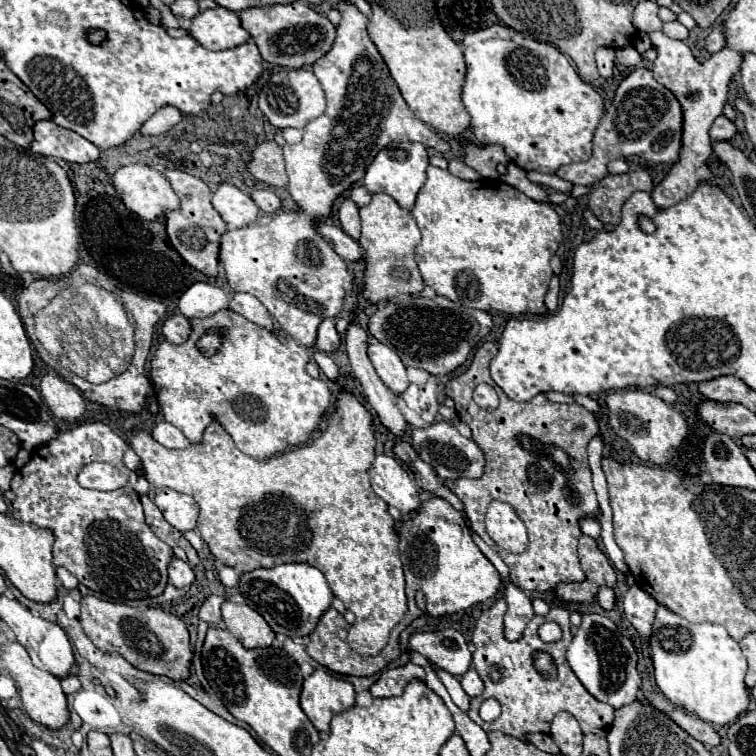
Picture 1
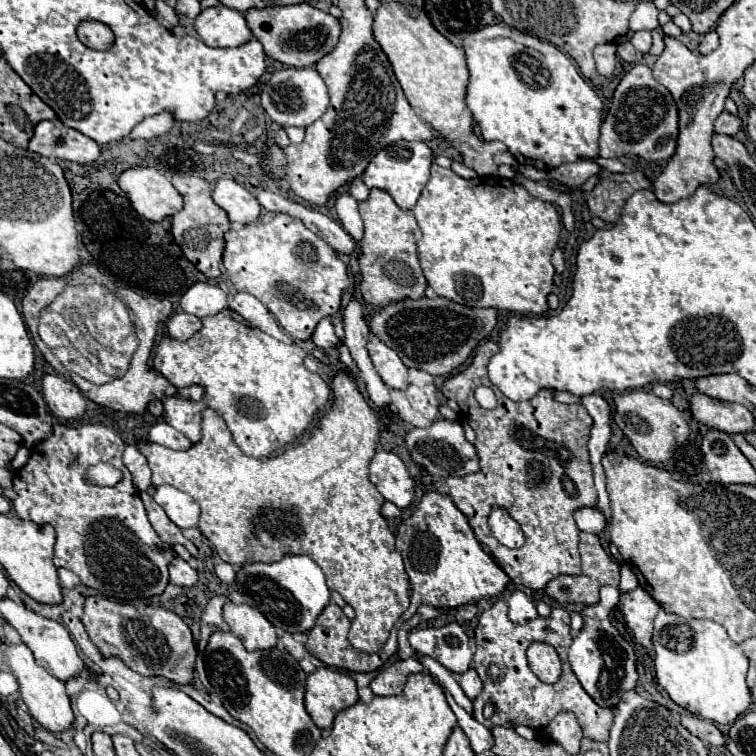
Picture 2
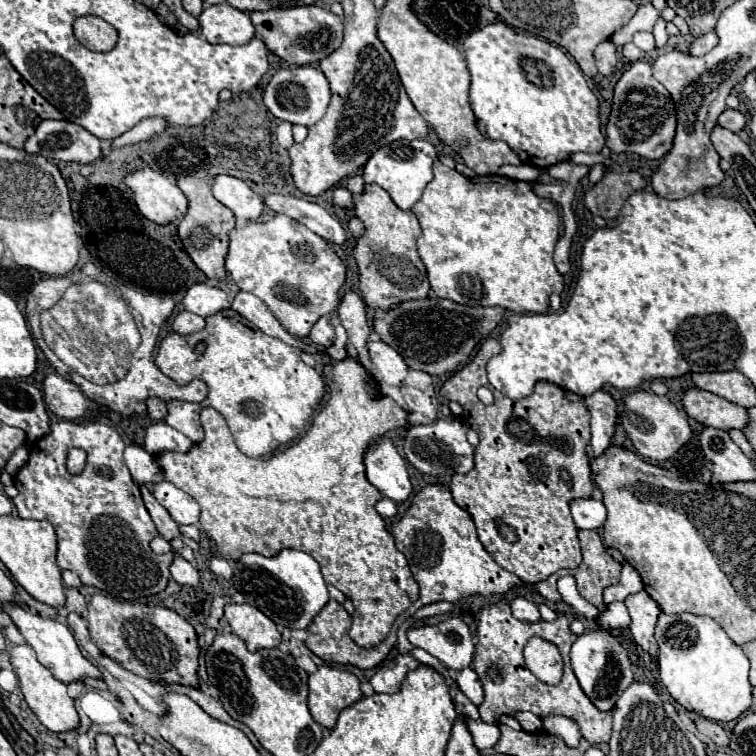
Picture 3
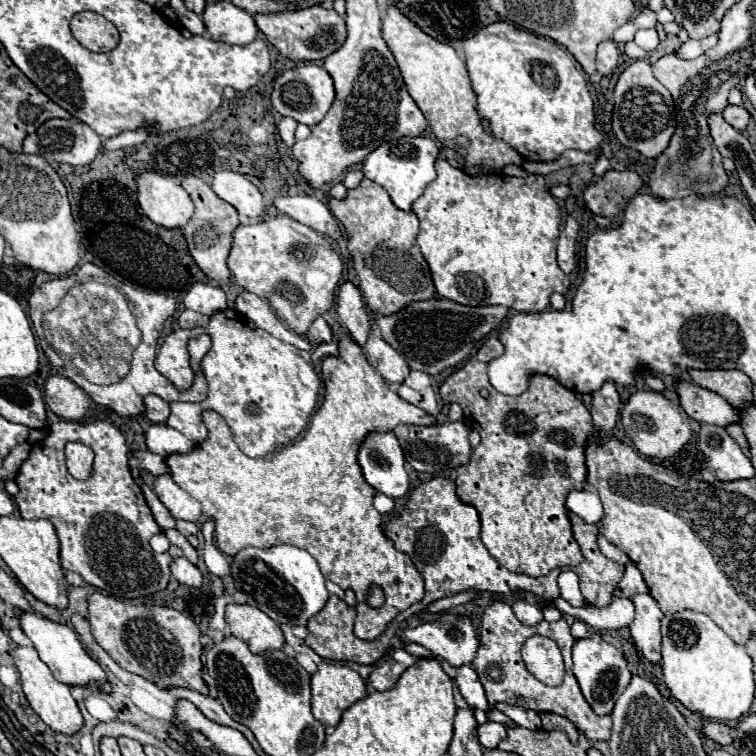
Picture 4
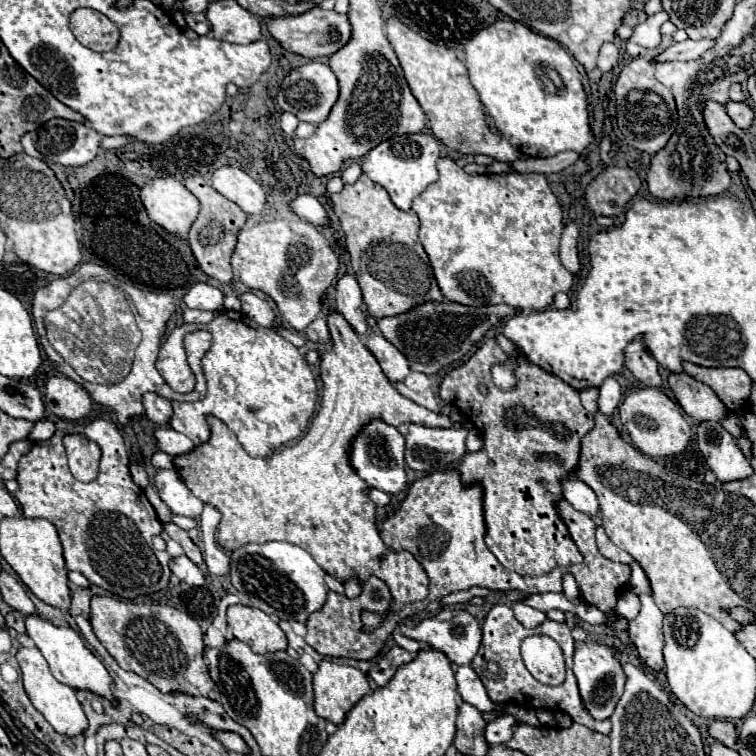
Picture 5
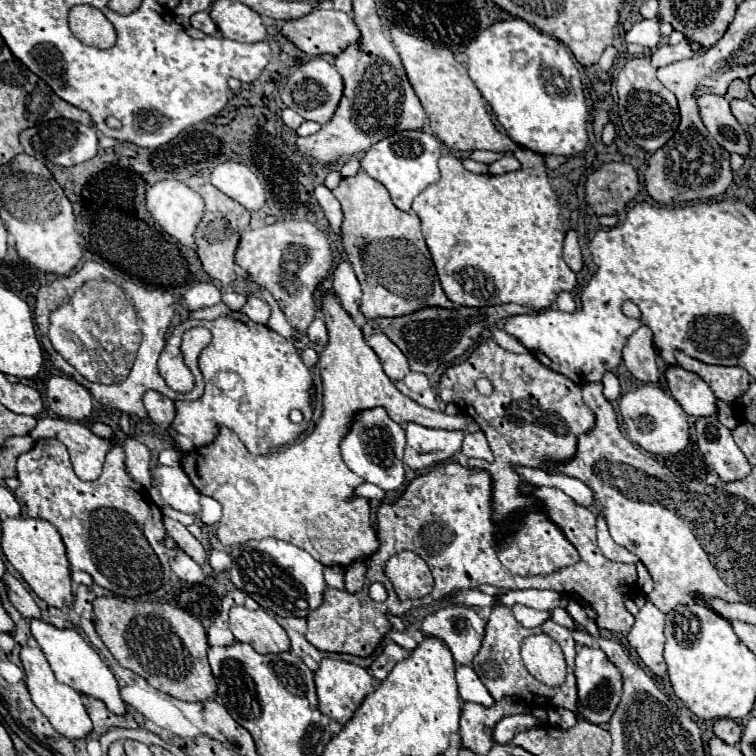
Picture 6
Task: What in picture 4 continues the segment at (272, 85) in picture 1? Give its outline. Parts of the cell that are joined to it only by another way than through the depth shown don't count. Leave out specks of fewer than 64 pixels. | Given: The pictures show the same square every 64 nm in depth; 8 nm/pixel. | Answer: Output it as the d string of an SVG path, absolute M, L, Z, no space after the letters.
M306 62L304 66L290 68L282 76L276 78L274 92L272 92L272 106L282 116L292 116L300 124L316 126L326 116L328 108L334 102L334 96L336 96L334 80L332 80L332 76L328 76L326 68L320 64L314 64L314 62Z

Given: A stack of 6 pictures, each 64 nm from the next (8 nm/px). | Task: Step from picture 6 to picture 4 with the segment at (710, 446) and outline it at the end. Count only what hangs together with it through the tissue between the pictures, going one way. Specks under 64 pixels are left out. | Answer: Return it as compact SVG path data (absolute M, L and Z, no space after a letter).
M702 424L698 434L698 446L706 456L710 472L718 480L730 482L754 476L750 460L744 456L740 446L728 436L728 432L722 426Z

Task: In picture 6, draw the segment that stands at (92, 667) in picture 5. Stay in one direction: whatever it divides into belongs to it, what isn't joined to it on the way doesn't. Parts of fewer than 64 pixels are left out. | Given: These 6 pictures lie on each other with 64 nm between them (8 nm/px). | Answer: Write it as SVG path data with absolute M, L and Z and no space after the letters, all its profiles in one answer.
M30 620L30 628L32 628L32 636L38 640L42 652L46 654L46 660L50 662L58 682L68 684L70 688L74 688L80 694L102 700L106 704L106 708L118 716L126 714L126 702L120 696L120 686L116 682L116 676L102 662L98 652L80 636L78 630L74 630L74 628L60 630L60 628L46 624L42 620Z

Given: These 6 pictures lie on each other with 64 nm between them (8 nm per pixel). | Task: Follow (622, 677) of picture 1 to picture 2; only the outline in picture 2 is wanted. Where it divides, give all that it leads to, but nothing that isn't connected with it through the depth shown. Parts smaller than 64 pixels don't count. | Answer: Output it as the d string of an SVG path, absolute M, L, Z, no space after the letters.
M622 566L620 586L604 586L600 590L600 602L594 606L584 606L584 610L580 612L580 616L584 618L584 628L572 640L572 646L568 652L570 666L576 674L576 678L580 680L582 688L602 708L616 706L620 696L624 692L628 692L630 688L634 688L636 680L638 680L634 648L618 634L616 628L612 628L612 622L610 622L610 610L618 604L620 592L632 592L636 588L638 588L636 574L628 566Z

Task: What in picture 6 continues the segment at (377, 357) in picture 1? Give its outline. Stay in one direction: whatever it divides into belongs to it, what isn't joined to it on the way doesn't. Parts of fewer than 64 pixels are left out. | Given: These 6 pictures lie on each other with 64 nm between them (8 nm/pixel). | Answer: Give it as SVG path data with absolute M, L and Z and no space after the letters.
M384 332L372 334L368 338L368 344L378 354L382 368L390 380L402 380L410 372L408 358L402 354L402 350Z

